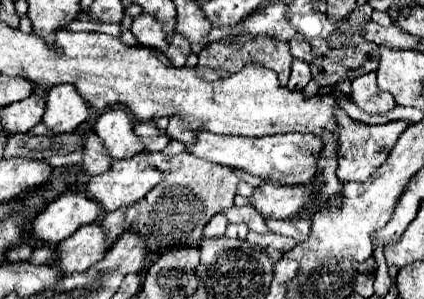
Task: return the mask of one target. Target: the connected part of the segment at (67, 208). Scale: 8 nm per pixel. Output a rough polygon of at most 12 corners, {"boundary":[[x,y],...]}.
{"boundary":[[66,191],[36,215],[32,233],[58,245],[98,221],[98,201]]}

